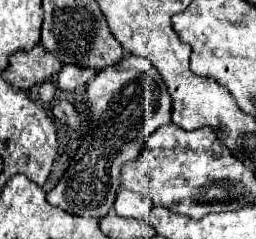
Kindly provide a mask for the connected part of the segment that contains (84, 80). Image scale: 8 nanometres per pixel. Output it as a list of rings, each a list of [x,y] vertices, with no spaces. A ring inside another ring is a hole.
[[[63,67],[57,73],[57,87],[61,91],[75,91],[81,85],[87,85],[95,77],[93,69],[77,69],[77,67]]]

